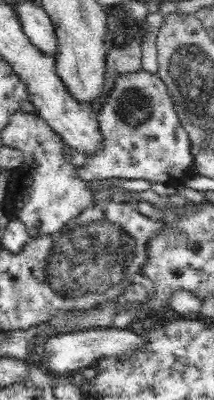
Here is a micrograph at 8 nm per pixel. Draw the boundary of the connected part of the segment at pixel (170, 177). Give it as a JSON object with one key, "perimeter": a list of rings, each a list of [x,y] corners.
{"perimeter":[[[142,65],[141,69],[135,71],[115,73],[110,83],[110,90],[98,112],[99,122],[106,138],[105,151],[93,159],[87,159],[85,166],[79,168],[83,178],[92,181],[112,177],[146,179],[151,183],[164,183],[174,187],[186,184],[194,174],[195,148],[191,144],[189,131],[181,123],[175,101],[158,73],[148,71]]]}

